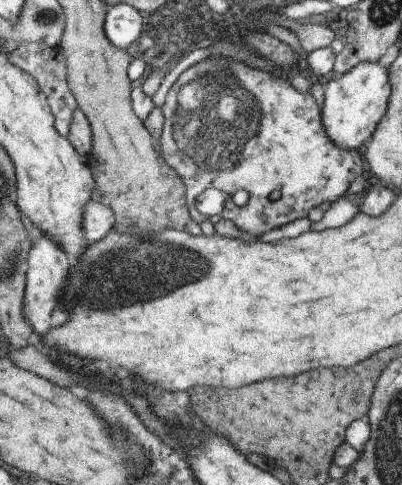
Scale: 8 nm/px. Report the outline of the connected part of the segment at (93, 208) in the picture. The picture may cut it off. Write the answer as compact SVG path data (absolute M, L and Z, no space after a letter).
M90 200L84 208L84 234L89 244L104 240L112 230L116 229L115 212L110 206L97 200Z

